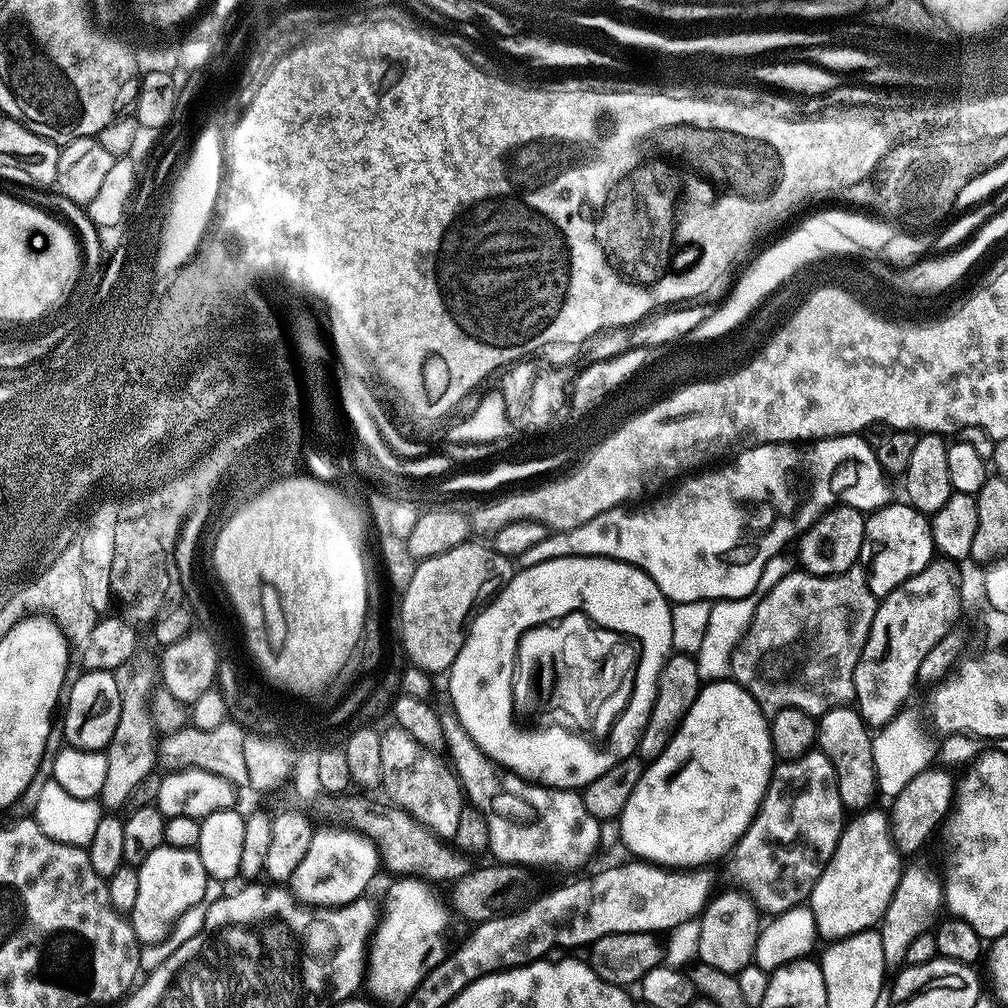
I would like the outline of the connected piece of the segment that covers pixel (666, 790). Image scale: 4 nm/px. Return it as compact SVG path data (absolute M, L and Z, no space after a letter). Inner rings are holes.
M731 678L705 683L701 687L694 706L690 706L686 718L680 724L680 729L674 734L670 746L666 746L666 750L662 750L662 754L658 754L658 758L645 767L642 778L638 778L638 786L634 786L634 794L630 794L630 802L626 802L622 814L618 817L621 826L620 839L633 857L649 864L661 865L669 870L691 870L712 866L715 860L722 859L721 861L723 861L736 847L736 843L742 838L744 831L752 825L752 819L756 817L760 810L760 804L764 800L765 794L768 793L768 784L772 781L772 770L777 763L778 757L772 750L770 720L756 699L741 684Z

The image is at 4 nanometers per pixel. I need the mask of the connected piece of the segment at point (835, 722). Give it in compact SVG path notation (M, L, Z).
M845 706L842 708L831 708L818 720L818 748L819 751L830 758L834 766L834 774L838 778L838 794L842 798L845 809L849 813L859 814L873 807L872 799L877 799L878 787L876 785L876 770L874 768L874 754L872 753L872 736L870 729L860 717L855 707Z

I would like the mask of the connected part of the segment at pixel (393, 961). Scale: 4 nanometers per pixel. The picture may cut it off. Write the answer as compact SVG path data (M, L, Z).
M396 878L393 879L393 884L389 886L388 893L384 896L384 908L382 904L382 911L378 916L378 923L372 933L372 939L370 941L370 947L366 952L366 992L377 1005L380 1004L396 1004L396 1006L403 1005L406 998L410 998L410 994L414 994L414 990L418 986L418 982L422 982L422 978L426 974L430 974L430 970L434 970L434 966L438 966L438 962L442 962L446 953L449 951L450 943L448 939L452 936L452 920L454 921L453 913L450 911L449 905L444 904L438 897L432 893L433 885L425 882L419 878Z

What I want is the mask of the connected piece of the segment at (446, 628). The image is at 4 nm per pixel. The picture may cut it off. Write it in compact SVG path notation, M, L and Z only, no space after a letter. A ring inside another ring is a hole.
M472 543L459 544L454 546L454 550L446 550L446 554L438 554L434 558L419 561L410 584L402 588L404 597L400 600L400 640L404 643L405 654L412 659L409 661L423 672L447 673L454 658L458 658L458 650L462 650L466 625L474 609L481 603L480 596L484 596L483 598L495 596L512 578L514 564L509 557L497 552L495 547L488 545L487 548L484 544Z

